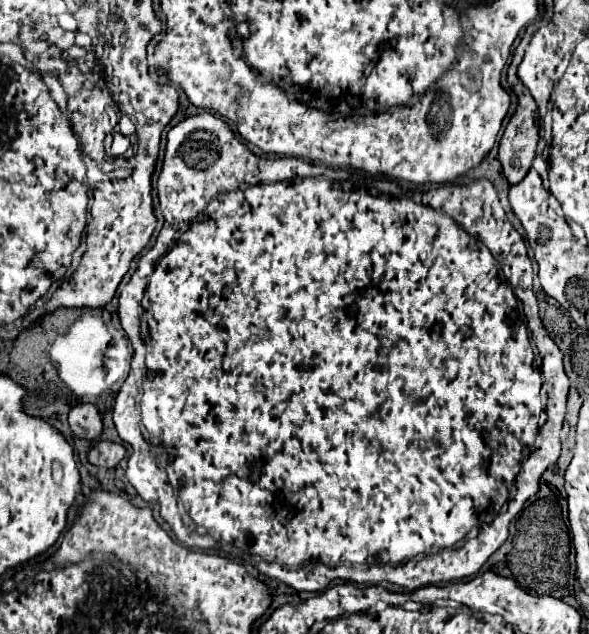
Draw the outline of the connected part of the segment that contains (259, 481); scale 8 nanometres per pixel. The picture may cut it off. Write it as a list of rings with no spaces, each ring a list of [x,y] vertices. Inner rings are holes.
[[[200,113],[200,115],[192,115],[192,116],[190,116],[190,117],[188,117],[188,119],[184,119],[184,121],[182,121],[182,123],[178,123],[178,125],[174,125],[174,127],[172,127],[172,129],[170,129],[170,131],[168,131],[168,145],[166,145],[166,159],[164,159],[164,167],[162,167],[162,171],[160,171],[160,177],[158,177],[158,199],[160,199],[160,207],[162,207],[162,215],[164,215],[164,227],[162,227],[162,231],[160,231],[160,235],[158,235],[158,239],[156,239],[156,243],[154,243],[154,247],[152,247],[152,249],[150,249],[150,251],[148,251],[148,253],[144,253],[144,255],[142,255],[142,257],[140,257],[140,263],[138,263],[138,269],[136,269],[136,271],[134,271],[134,275],[132,275],[132,279],[130,279],[130,283],[128,283],[128,285],[126,285],[126,287],[124,287],[124,289],[122,289],[122,293],[120,293],[120,299],[118,299],[118,303],[120,303],[120,305],[118,305],[118,317],[120,317],[120,323],[122,323],[122,329],[124,329],[124,331],[126,331],[126,335],[128,335],[128,339],[130,339],[130,343],[132,343],[132,349],[134,349],[134,357],[132,357],[132,363],[130,363],[130,375],[128,375],[128,377],[126,377],[126,381],[124,381],[124,383],[122,383],[122,387],[120,387],[120,391],[118,391],[118,395],[116,395],[116,401],[114,401],[114,409],[112,409],[112,419],[114,419],[114,425],[116,425],[116,431],[118,431],[118,435],[120,435],[120,439],[122,439],[122,441],[124,441],[124,443],[128,443],[128,445],[130,445],[130,447],[132,447],[132,455],[130,455],[130,457],[128,457],[128,469],[126,469],[126,477],[128,477],[128,481],[130,481],[130,483],[132,483],[132,487],[134,487],[134,489],[136,489],[136,491],[138,491],[138,495],[140,495],[140,497],[142,497],[142,499],[144,499],[144,501],[158,501],[158,503],[160,503],[160,515],[162,515],[162,519],[164,519],[164,521],[166,521],[166,523],[168,523],[168,525],[170,525],[170,527],[172,527],[172,531],[174,531],[174,535],[176,535],[176,537],[178,537],[178,539],[180,539],[180,541],[182,541],[182,543],[186,543],[186,545],[188,545],[188,547],[192,547],[192,549],[194,549],[194,548],[198,548],[198,549],[199,549],[199,548],[200,548],[200,549],[203,549],[203,550],[211,550],[211,549],[215,549],[215,547],[216,547],[216,542],[217,542],[217,541],[226,541],[226,543],[234,543],[234,545],[236,545],[236,547],[238,547],[238,549],[242,549],[242,551],[248,551],[248,553],[250,553],[250,555],[258,555],[258,557],[262,557],[262,559],[264,559],[264,561],[258,561],[258,563],[254,563],[254,567],[256,567],[256,569],[258,569],[258,571],[260,571],[260,573],[264,573],[264,575],[268,575],[268,577],[274,577],[274,579],[280,579],[280,581],[284,581],[284,583],[286,583],[286,585],[290,585],[290,587],[294,587],[294,589],[296,589],[296,591],[324,591],[324,589],[326,589],[326,587],[328,587],[328,585],[330,585],[330,583],[332,583],[332,581],[334,581],[334,579],[346,579],[346,581],[354,581],[354,583],[382,583],[382,581],[388,581],[388,583],[394,583],[394,585],[398,585],[398,587],[404,587],[404,589],[408,589],[408,591],[414,591],[414,589],[420,589],[420,587],[426,587],[426,585],[436,585],[436,583],[450,583],[450,581],[458,581],[458,579],[464,579],[464,577],[470,577],[470,575],[474,575],[474,573],[478,573],[478,571],[480,571],[480,567],[482,567],[482,565],[484,565],[484,563],[486,563],[486,561],[488,561],[488,557],[490,557],[490,555],[492,555],[492,553],[494,553],[494,551],[496,551],[496,549],[500,549],[500,545],[502,545],[502,543],[504,543],[504,541],[506,541],[506,540],[507,540],[507,538],[508,538],[508,535],[509,535],[509,525],[510,525],[510,523],[511,523],[511,522],[512,522],[512,521],[513,521],[513,519],[515,519],[515,518],[516,518],[516,516],[518,516],[518,511],[520,511],[520,509],[522,509],[522,507],[524,507],[524,503],[526,503],[526,501],[528,501],[528,499],[530,499],[530,497],[532,497],[532,495],[536,495],[536,493],[538,493],[538,481],[540,481],[540,475],[542,475],[542,473],[544,473],[544,471],[546,471],[546,469],[548,469],[548,467],[550,467],[550,465],[554,465],[554,463],[556,463],[556,459],[558,459],[558,457],[560,457],[560,431],[562,431],[562,419],[564,419],[564,417],[565,417],[565,414],[566,414],[566,395],[568,395],[568,387],[570,387],[570,381],[568,381],[568,377],[566,377],[566,372],[565,372],[565,369],[564,369],[564,365],[562,365],[562,353],[560,353],[560,349],[558,349],[558,347],[556,347],[556,343],[554,343],[554,341],[552,341],[552,339],[550,339],[550,335],[548,335],[548,331],[546,331],[546,329],[544,329],[544,325],[542,325],[542,321],[540,321],[540,315],[538,315],[538,299],[536,299],[536,297],[534,297],[534,293],[532,293],[532,277],[534,277],[534,269],[532,269],[532,261],[530,261],[530,259],[528,259],[528,251],[526,251],[526,245],[524,245],[524,239],[522,239],[522,235],[520,235],[520,233],[518,233],[518,231],[516,231],[516,229],[514,229],[514,227],[512,227],[512,223],[510,223],[510,221],[508,221],[508,217],[506,217],[506,213],[504,213],[504,209],[502,209],[502,205],[500,205],[500,199],[498,199],[498,195],[496,195],[496,189],[494,189],[494,187],[492,187],[492,183],[490,183],[490,181],[488,181],[488,179],[480,179],[480,181],[474,181],[474,183],[464,183],[464,185],[456,185],[456,183],[452,183],[452,185],[442,185],[442,186],[439,186],[439,187],[438,187],[438,189],[432,189],[432,190],[430,190],[430,191],[426,191],[426,192],[422,192],[422,193],[419,193],[419,194],[417,194],[417,192],[415,192],[415,193],[414,193],[414,197],[415,197],[415,199],[416,199],[416,200],[419,200],[419,199],[420,199],[420,200],[421,200],[421,202],[422,202],[422,203],[423,203],[423,204],[422,204],[422,203],[415,203],[415,202],[414,202],[414,201],[413,201],[413,200],[412,200],[412,199],[411,199],[411,198],[410,198],[410,197],[406,197],[406,196],[405,196],[405,197],[403,197],[403,196],[396,196],[396,195],[393,195],[393,194],[391,194],[391,193],[384,193],[384,191],[380,191],[380,189],[376,189],[376,187],[368,187],[368,189],[356,189],[356,190],[353,190],[353,191],[348,191],[348,192],[346,192],[346,190],[345,190],[345,189],[344,189],[344,187],[341,187],[341,185],[340,185],[340,184],[345,184],[345,182],[337,182],[337,183],[332,183],[332,181],[328,181],[328,179],[324,179],[324,177],[310,177],[310,175],[330,175],[330,169],[328,169],[328,167],[320,167],[320,165],[314,165],[314,163],[308,163],[308,161],[302,161],[302,159],[286,159],[286,157],[278,157],[278,159],[264,159],[264,157],[258,157],[258,155],[254,155],[254,153],[252,153],[252,151],[250,151],[250,149],[248,149],[248,147],[246,147],[246,145],[244,145],[244,143],[242,143],[242,141],[240,141],[240,139],[238,139],[238,137],[236,137],[236,135],[234,135],[234,131],[232,131],[232,129],[230,129],[230,125],[228,125],[228,123],[226,123],[226,121],[224,121],[224,119],[222,119],[222,117],[219,117],[219,116],[218,116],[218,115],[212,115],[212,113]],[[528,331],[530,331],[530,339],[532,339],[532,343],[534,343],[534,345],[536,345],[536,349],[538,349],[538,353],[540,353],[540,357],[542,357],[542,365],[541,365],[541,367],[540,367],[540,371],[536,371],[536,361],[534,361],[534,351],[532,351],[532,345],[530,345],[530,343],[528,343]],[[140,411],[142,411],[142,423],[144,423],[144,427],[146,427],[146,431],[148,431],[148,435],[146,435],[146,437],[148,437],[148,441],[150,441],[150,443],[148,443],[148,441],[146,441],[146,439],[144,439],[144,437],[142,437],[142,431],[140,431]],[[514,479],[516,479],[516,497],[514,497],[514,499],[512,499],[512,501],[510,501],[510,503],[508,503],[508,511],[506,511],[506,513],[500,513],[500,509],[502,509],[502,505],[504,505],[504,503],[506,503],[506,501],[508,501],[508,493],[510,493],[510,487],[512,487],[512,483],[514,483]],[[182,505],[183,505],[183,506],[184,506],[184,509],[186,509],[186,511],[188,511],[188,515],[190,515],[190,519],[191,519],[191,520],[192,520],[192,521],[193,521],[193,523],[194,523],[194,526],[187,526],[187,525],[185,525],[185,524],[184,524],[184,523],[182,523],[182,519],[180,519],[180,513],[178,513],[178,509],[180,509],[180,507],[181,507],[181,506],[182,506]],[[474,527],[476,527],[476,529],[478,529],[478,527],[480,527],[480,533],[478,533],[478,535],[476,535],[476,537],[474,537],[474,539],[468,539],[468,541],[466,541],[466,543],[464,543],[464,539],[466,539],[466,535],[468,535],[468,533],[470,533],[470,531],[472,531],[472,529],[474,529]]]

